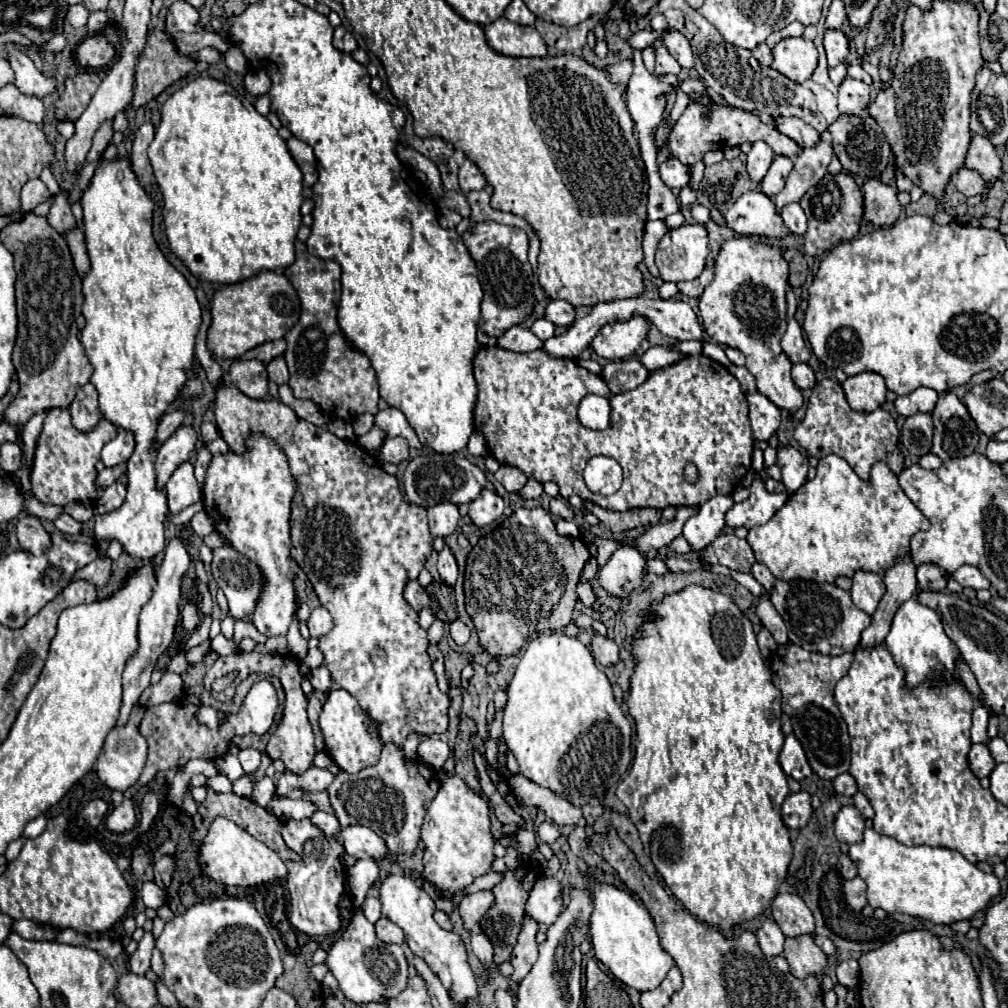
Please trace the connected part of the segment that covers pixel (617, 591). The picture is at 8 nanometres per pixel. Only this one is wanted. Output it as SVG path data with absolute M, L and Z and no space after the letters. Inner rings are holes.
M622 545L598 571L600 585L616 599L632 593L646 577L646 559L634 547Z

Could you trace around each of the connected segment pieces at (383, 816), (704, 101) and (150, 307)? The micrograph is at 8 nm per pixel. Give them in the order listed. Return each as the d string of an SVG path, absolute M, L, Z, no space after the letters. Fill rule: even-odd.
M388 743L384 745L380 761L376 765L366 767L356 775L340 771L328 787L328 795L342 829L350 825L370 827L374 833L386 839L390 853L400 855L412 853L416 849L426 809L436 797L438 789L438 777L430 767L406 759L400 747Z
M700 97L696 101L688 103L686 111L680 115L674 129L670 131L670 153L672 153L672 157L680 159L682 163L694 165L696 161L700 161L704 157L704 153L708 153L712 149L724 149L724 145L736 147L742 143L754 143L758 139L768 143L772 147L772 151L778 155L794 157L802 151L802 147L798 147L792 139L788 139L776 127L762 123L754 113L742 111L736 107L728 107L728 105L720 105L712 97Z
M100 161L88 189L82 197L84 207L84 233L86 247L90 255L90 273L84 277L84 305L82 313L86 317L86 327L82 329L82 347L94 367L92 385L98 389L99 409L102 415L118 429L134 433L134 453L126 465L126 501L120 509L96 515L94 537L118 539L134 559L150 561L164 549L164 519L168 513L168 501L162 489L156 487L154 459L158 447L154 447L156 429L160 417L176 401L180 389L188 379L188 369L194 363L194 339L202 323L200 305L196 301L194 289L188 285L186 277L170 265L170 261L158 249L152 237L152 209L154 203L144 187L138 183L128 161Z

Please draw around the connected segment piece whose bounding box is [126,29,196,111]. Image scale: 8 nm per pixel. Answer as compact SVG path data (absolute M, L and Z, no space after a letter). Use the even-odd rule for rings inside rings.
M150 29L148 31L148 37L146 37L144 51L138 55L138 63L136 63L136 69L134 69L134 97L128 103L126 111L128 109L136 109L136 107L148 103L150 99L158 97L168 85L172 85L174 81L186 77L194 67L196 67L196 61L190 59L190 57L186 57L186 55L180 55L174 49L172 39L164 31Z

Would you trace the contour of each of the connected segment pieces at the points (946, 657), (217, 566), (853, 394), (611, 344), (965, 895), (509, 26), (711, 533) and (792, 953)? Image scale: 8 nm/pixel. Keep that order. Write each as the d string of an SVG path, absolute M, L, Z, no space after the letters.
M914 597L898 607L892 621L892 629L884 639L884 647L894 657L896 665L904 669L908 689L920 685L922 681L960 681L956 673L958 647L944 633L940 615L934 609L920 605Z
M230 545L214 549L212 573L218 585L230 583L230 587L220 587L228 599L230 615L242 619L256 609L260 599L260 583L264 587L264 575L260 579L260 567L248 557L232 551Z
M864 371L858 375L846 377L846 381L842 383L842 389L848 399L848 405L854 411L868 413L882 407L882 403L886 401L886 385L878 373Z
M632 315L628 321L604 325L592 339L590 347L598 357L604 357L606 361L626 359L640 347L640 343L646 339L646 333L648 321L640 315Z
M866 829L864 841L850 845L848 855L858 865L858 875L868 885L868 903L886 913L906 913L910 917L950 925L972 919L1000 893L996 875L980 871L958 851L928 845L908 847L874 829Z
M504 17L484 27L488 45L508 57L546 57L546 43L534 27L512 23Z
M730 495L712 497L700 507L700 511L692 519L684 523L682 535L690 543L692 551L698 553L718 537L718 533L724 529L724 515L732 505L734 501Z
M800 935L800 937L786 939L784 955L788 959L790 973L798 979L804 979L808 975L820 975L828 963L828 957L814 943L812 935Z

